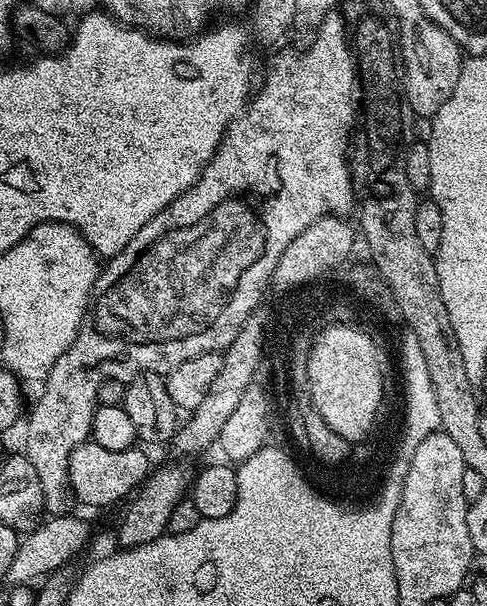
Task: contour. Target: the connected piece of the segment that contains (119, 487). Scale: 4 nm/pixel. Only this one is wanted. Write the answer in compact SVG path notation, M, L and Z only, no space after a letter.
M93 441L80 444L70 455L70 486L74 489L75 500L90 507L110 507L133 496L152 470L149 457L138 450L137 446L119 451L104 449Z

